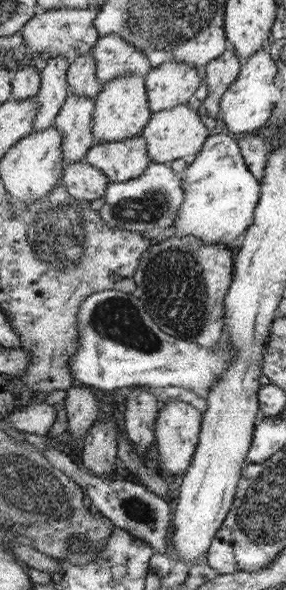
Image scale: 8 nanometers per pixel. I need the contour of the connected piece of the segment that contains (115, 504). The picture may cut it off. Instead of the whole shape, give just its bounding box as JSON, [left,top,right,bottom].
[45,436,172,555]

